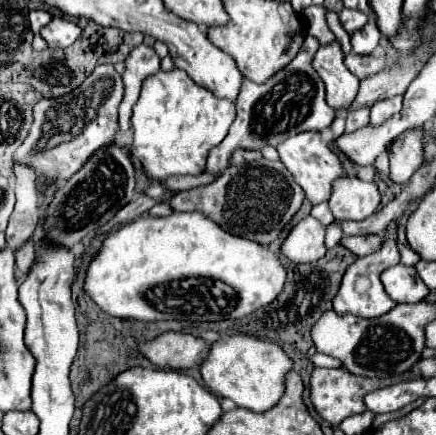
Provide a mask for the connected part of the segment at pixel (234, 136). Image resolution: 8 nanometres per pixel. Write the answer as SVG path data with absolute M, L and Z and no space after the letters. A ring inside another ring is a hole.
M307 35L299 53L295 59L279 69L273 77L269 77L265 83L253 83L249 79L243 79L239 87L239 95L235 99L237 117L229 127L227 137L211 151L207 159L207 171L213 175L219 175L231 157L235 149L261 149L263 145L277 145L281 139L303 133L303 131L323 131L331 125L335 111L327 107L325 103L325 85L321 77L313 69L313 57L319 49L319 41L313 35Z

